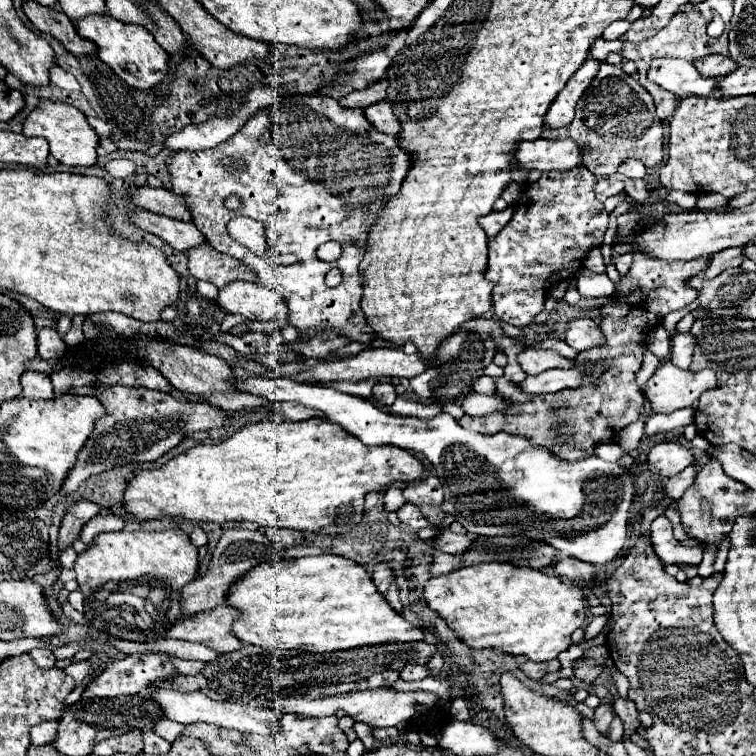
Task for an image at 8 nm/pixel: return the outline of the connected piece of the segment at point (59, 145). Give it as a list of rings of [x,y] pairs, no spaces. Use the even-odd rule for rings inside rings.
[[[43,101],[23,123],[23,135],[27,137],[45,137],[49,141],[51,155],[63,165],[95,165],[97,163],[97,147],[99,135],[87,123],[87,117],[67,103],[51,103]]]

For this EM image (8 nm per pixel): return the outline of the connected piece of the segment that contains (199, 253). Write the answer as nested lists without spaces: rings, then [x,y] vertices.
[[[209,243],[187,251],[189,271],[195,279],[205,279],[219,289],[231,281],[257,281],[257,275],[239,259],[215,251]]]

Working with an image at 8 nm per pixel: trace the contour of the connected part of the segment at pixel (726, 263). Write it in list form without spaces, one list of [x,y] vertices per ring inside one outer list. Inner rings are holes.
[[[739,245],[739,247],[731,247],[731,249],[723,249],[723,251],[719,251],[719,253],[713,253],[713,255],[711,255],[711,265],[707,267],[707,271],[695,275],[695,277],[689,281],[689,285],[691,285],[693,289],[701,291],[703,283],[709,281],[709,279],[713,279],[713,277],[717,277],[723,269],[741,267],[741,263],[747,259],[747,257],[743,255],[743,249],[745,249],[745,245]]]

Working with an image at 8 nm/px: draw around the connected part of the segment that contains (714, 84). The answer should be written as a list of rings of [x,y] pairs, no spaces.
[[[661,59],[651,65],[647,79],[677,97],[711,97],[719,89],[719,79],[703,77],[695,69],[693,59]]]

